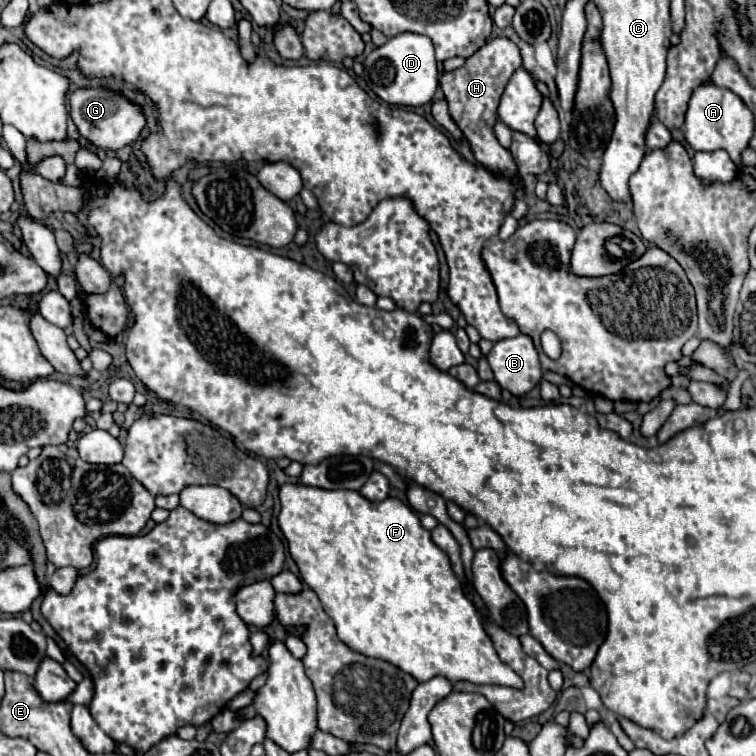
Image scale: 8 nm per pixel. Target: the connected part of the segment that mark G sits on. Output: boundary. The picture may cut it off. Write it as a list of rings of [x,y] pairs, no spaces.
[[[78,88],[70,96],[70,106],[78,132],[98,148],[118,150],[126,144],[132,144],[146,126],[144,108],[112,88]]]

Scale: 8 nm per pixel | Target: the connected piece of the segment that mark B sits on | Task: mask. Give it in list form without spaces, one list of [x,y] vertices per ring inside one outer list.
[[[526,334],[498,340],[486,356],[496,382],[514,396],[530,392],[542,378],[534,342]]]

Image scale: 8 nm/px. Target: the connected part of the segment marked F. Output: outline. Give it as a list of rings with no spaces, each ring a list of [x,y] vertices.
[[[282,484],[278,496],[280,496],[278,526],[280,526],[280,530],[282,530],[282,534],[284,534],[286,542],[288,542],[288,552],[294,558],[302,580],[318,594],[326,614],[334,620],[336,630],[338,630],[338,638],[342,642],[346,642],[354,652],[366,654],[370,658],[380,658],[380,660],[392,662],[400,670],[412,674],[418,682],[426,682],[426,680],[430,680],[434,676],[444,676],[444,678],[448,678],[452,682],[456,682],[456,680],[470,680],[472,684],[500,684],[500,686],[522,688],[522,678],[498,658],[498,654],[496,654],[496,650],[492,646],[492,640],[484,632],[484,626],[480,622],[478,610],[464,596],[462,582],[450,570],[450,562],[448,562],[446,554],[432,542],[430,532],[420,524],[420,518],[416,516],[416,512],[410,506],[406,506],[398,498],[386,498],[382,502],[370,502],[368,498],[364,498],[356,490],[324,490],[324,488],[304,486],[304,484]]]

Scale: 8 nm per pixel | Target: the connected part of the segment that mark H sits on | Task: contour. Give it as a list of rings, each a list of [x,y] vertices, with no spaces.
[[[500,36],[500,38],[488,40],[482,48],[478,48],[478,52],[474,52],[462,68],[444,72],[440,78],[444,96],[450,106],[450,116],[464,132],[476,160],[482,166],[504,174],[506,178],[520,178],[520,172],[518,172],[518,166],[516,166],[510,150],[500,146],[500,142],[496,140],[492,126],[498,120],[496,108],[498,108],[500,96],[504,92],[504,86],[508,84],[512,72],[520,66],[522,66],[522,58],[520,58],[518,46],[514,42],[510,42],[506,36]]]

